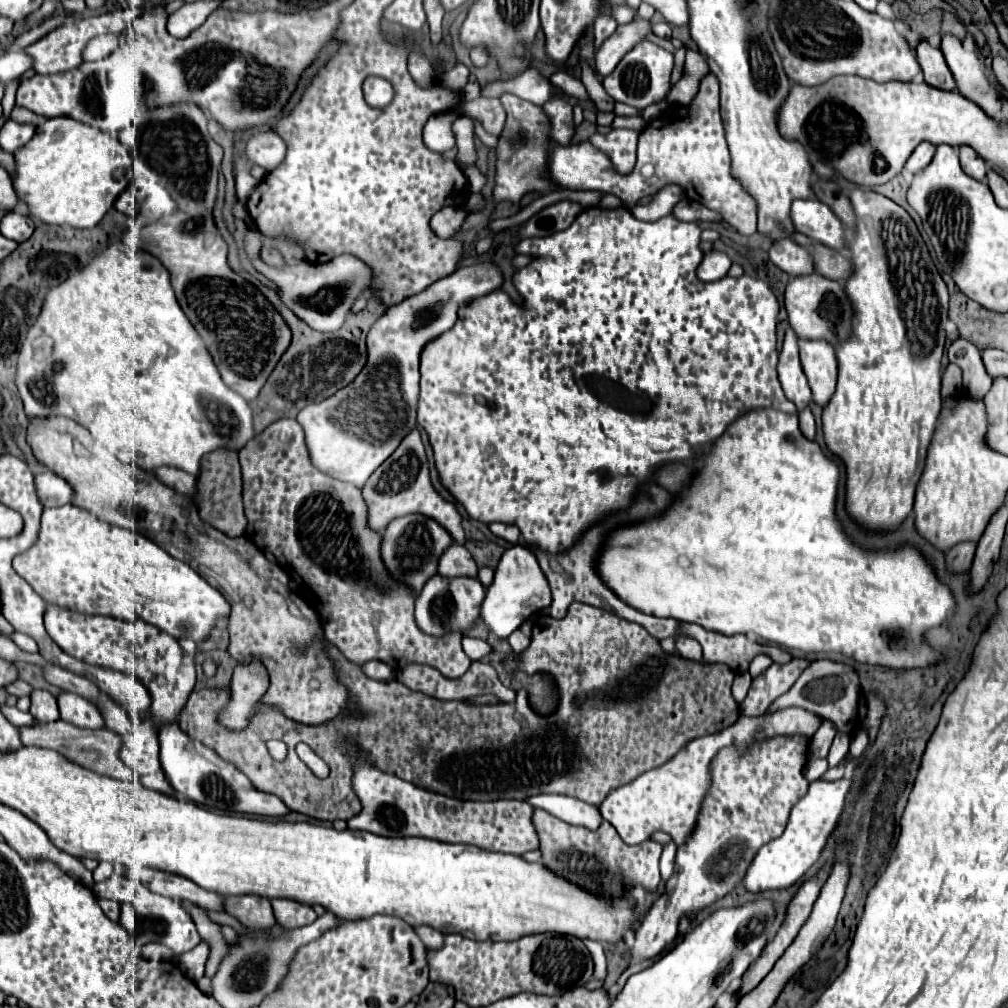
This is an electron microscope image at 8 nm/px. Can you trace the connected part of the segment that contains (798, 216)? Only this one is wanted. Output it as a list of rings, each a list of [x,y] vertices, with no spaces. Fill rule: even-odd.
[[[795,200],[791,206],[791,220],[795,228],[815,242],[843,250],[845,228],[843,222],[819,200]]]

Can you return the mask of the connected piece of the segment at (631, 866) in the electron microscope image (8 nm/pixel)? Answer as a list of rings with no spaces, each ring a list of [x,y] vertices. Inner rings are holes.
[[[535,810],[533,824],[539,832],[541,840],[541,852],[543,852],[543,864],[551,868],[555,874],[583,886],[585,890],[593,894],[605,894],[605,896],[621,896],[623,880],[629,876],[635,884],[645,886],[645,890],[655,890],[659,884],[659,856],[661,856],[661,844],[653,840],[645,840],[637,846],[627,846],[617,830],[603,820],[601,826],[593,832],[583,826],[571,826],[555,816],[551,816],[545,810]],[[569,860],[571,860],[571,878],[569,878]]]

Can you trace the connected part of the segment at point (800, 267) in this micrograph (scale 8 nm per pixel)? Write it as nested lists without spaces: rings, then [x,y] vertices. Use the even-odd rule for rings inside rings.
[[[793,240],[773,242],[773,246],[769,250],[769,258],[773,264],[777,264],[789,276],[803,276],[803,274],[815,272],[813,256],[809,256],[809,250],[801,248]]]

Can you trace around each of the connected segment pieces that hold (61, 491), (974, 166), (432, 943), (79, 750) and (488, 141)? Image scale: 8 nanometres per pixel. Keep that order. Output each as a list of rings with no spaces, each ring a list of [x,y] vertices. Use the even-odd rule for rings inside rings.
[[[53,472],[35,474],[35,484],[37,484],[37,496],[41,496],[41,504],[45,508],[61,506],[61,504],[71,502],[69,500],[73,496],[71,486],[65,484],[65,480],[55,476]]]
[[[961,146],[959,156],[961,156],[961,168],[965,174],[969,174],[971,178],[977,178],[977,180],[985,180],[987,166],[981,160],[981,156],[977,156],[977,152],[973,152],[973,148]]]
[[[419,926],[419,928],[415,928],[415,932],[419,934],[419,938],[423,940],[423,944],[425,944],[429,950],[439,948],[439,946],[443,944],[443,934],[437,932],[437,930],[433,930],[433,928],[429,928],[429,926]]]
[[[57,720],[57,722],[49,722],[49,724],[39,724],[33,728],[19,728],[19,732],[21,732],[21,742],[25,746],[41,746],[41,748],[57,750],[67,760],[71,760],[83,768],[89,768],[93,772],[99,772],[103,776],[109,776],[109,778],[117,778],[117,780],[131,780],[133,778],[133,772],[127,772],[127,766],[119,758],[121,736],[107,730],[107,728],[83,730],[83,728],[77,728],[69,722]]]
[[[475,122],[475,135],[481,140],[481,142],[489,148],[495,149],[499,140],[499,137],[489,134],[484,128]]]

